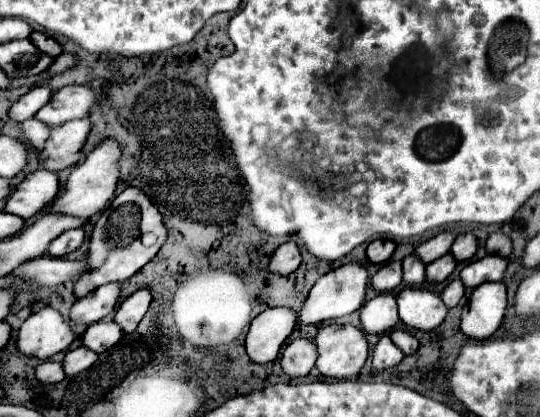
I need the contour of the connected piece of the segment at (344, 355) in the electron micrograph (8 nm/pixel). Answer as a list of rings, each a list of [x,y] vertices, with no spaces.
[[[352,324],[322,326],[314,344],[318,350],[316,368],[328,378],[354,378],[368,358],[364,332]]]

